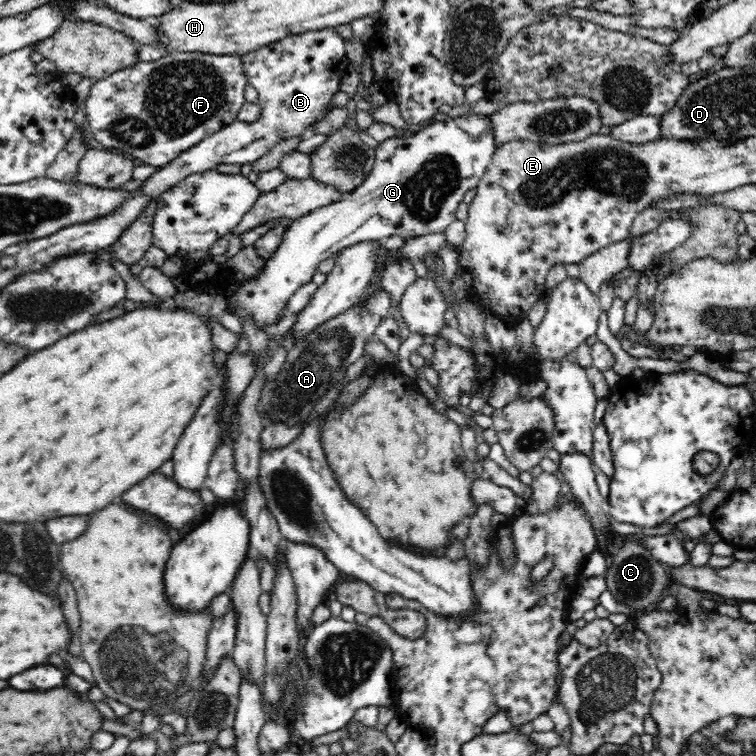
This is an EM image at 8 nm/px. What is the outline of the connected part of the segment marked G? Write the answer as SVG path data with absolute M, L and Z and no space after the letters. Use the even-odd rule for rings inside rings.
M471 113L436 121L410 136L391 137L379 143L374 150L375 162L364 184L358 186L352 194L345 194L340 201L314 208L308 215L292 220L283 235L283 241L273 257L267 260L264 270L251 281L238 282L238 294L227 298L231 311L241 316L251 314L258 327L270 326L283 318L280 312L297 289L312 280L318 262L334 258L343 248L394 235L406 239L422 234L445 233L447 227L457 220L456 212L464 195L471 189L477 189L483 180L497 148L490 119L486 115Z

